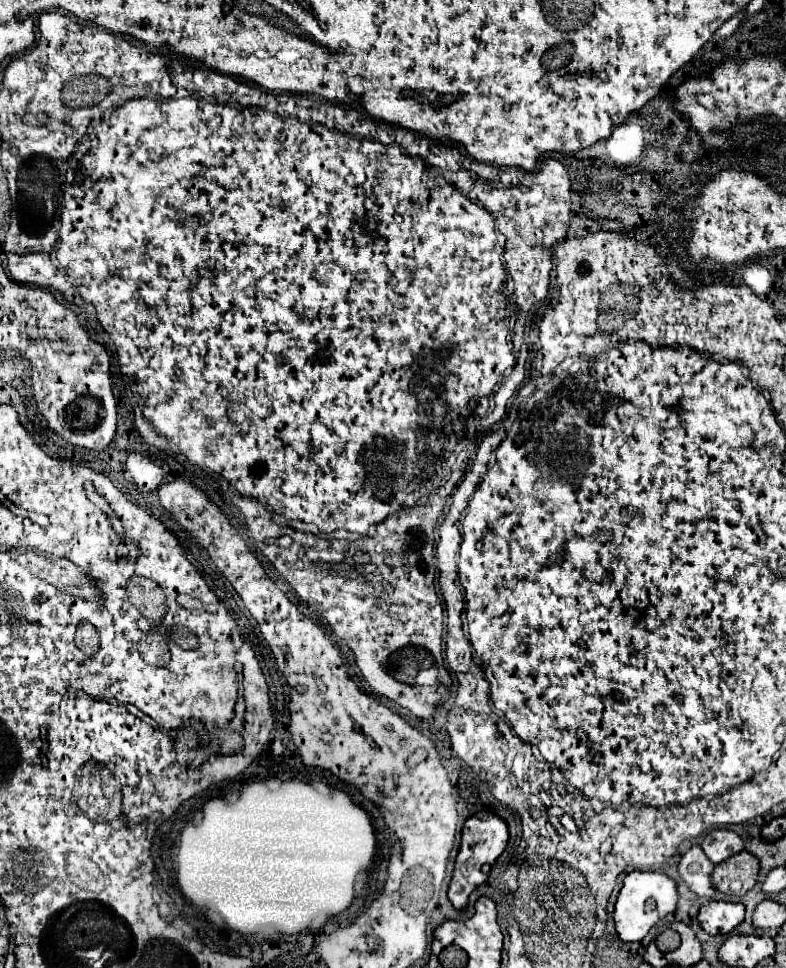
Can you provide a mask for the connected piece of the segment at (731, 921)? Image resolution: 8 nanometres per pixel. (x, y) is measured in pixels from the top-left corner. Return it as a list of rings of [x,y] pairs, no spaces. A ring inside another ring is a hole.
[[[707,902],[701,906],[697,920],[707,934],[729,934],[745,918],[745,906],[733,902]]]

